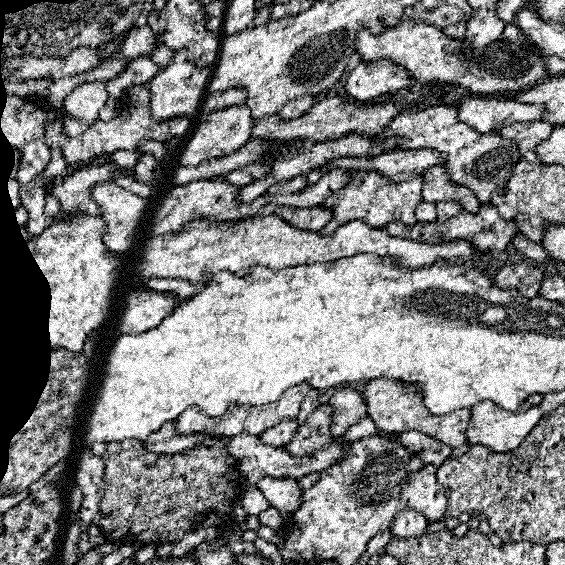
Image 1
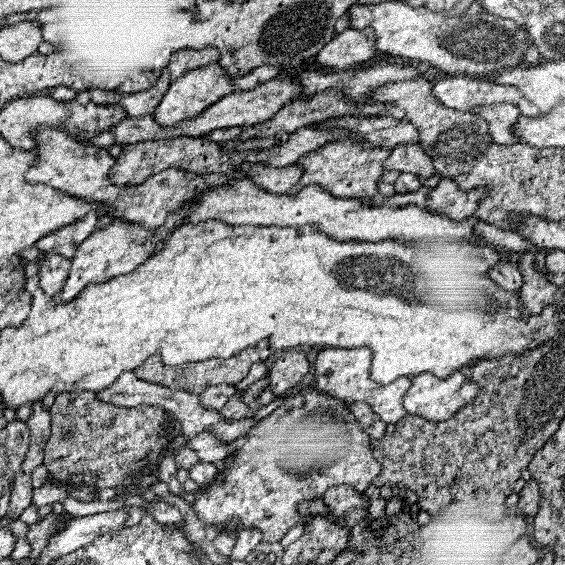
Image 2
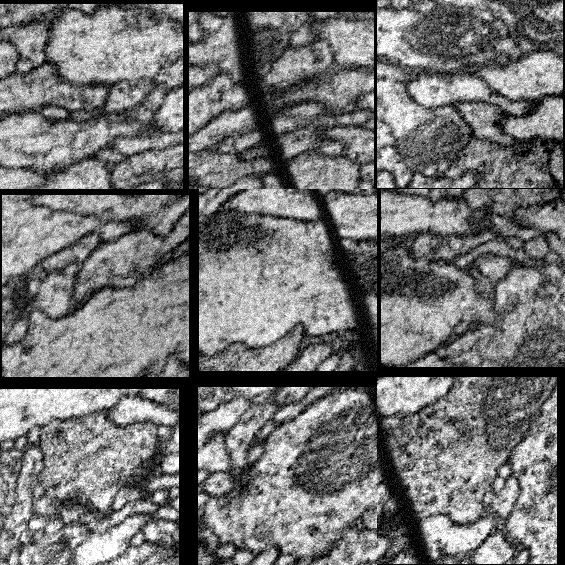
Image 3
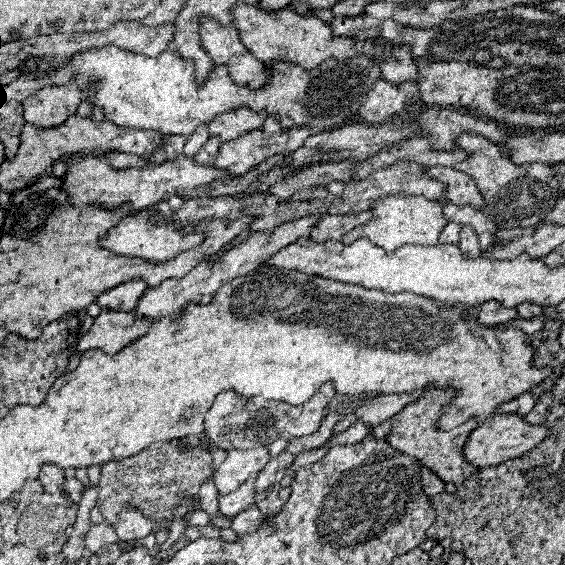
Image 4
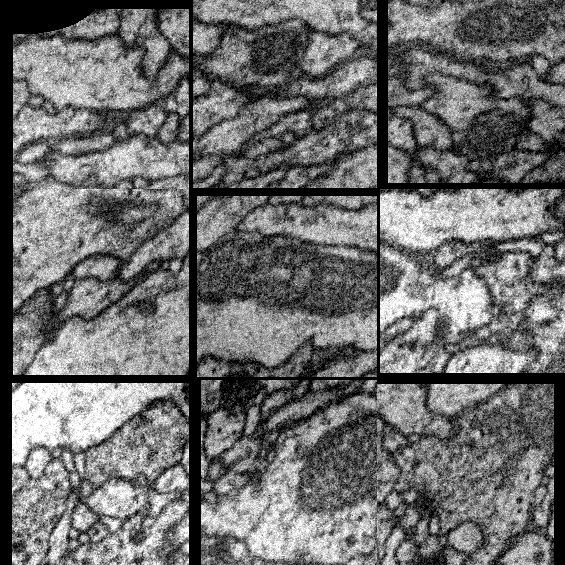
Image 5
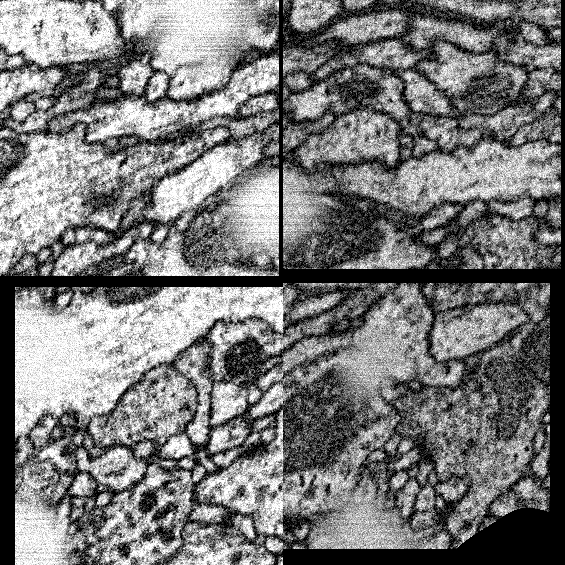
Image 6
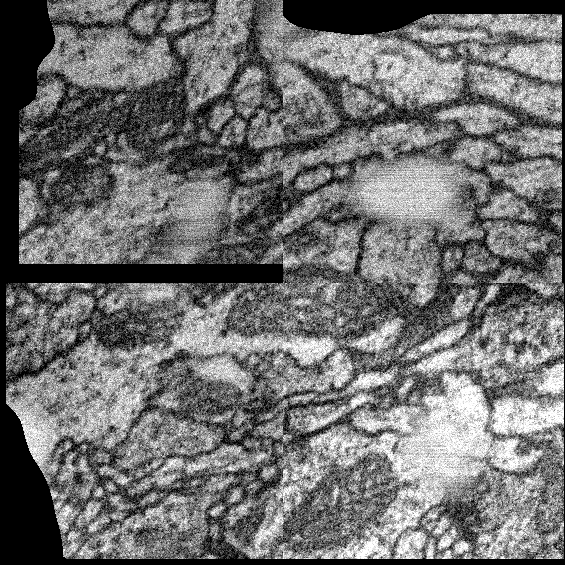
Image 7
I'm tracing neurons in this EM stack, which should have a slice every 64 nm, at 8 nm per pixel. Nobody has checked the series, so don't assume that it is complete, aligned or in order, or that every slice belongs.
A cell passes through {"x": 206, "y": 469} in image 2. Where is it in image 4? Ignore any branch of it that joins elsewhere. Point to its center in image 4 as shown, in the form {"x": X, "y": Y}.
{"x": 250, "y": 519}

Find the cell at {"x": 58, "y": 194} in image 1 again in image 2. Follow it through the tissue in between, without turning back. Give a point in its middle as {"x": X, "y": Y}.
{"x": 17, "y": 123}

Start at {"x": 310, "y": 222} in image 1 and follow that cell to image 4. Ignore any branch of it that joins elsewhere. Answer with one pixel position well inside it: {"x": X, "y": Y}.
{"x": 334, "y": 226}

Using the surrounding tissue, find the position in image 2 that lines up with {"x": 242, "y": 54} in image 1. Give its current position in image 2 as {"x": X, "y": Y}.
{"x": 221, "y": 13}

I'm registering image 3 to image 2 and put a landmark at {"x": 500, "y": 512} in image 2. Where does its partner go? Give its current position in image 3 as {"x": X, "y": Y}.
{"x": 477, "y": 507}

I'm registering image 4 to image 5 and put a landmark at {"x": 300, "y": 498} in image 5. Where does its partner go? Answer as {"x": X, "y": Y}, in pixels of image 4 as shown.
{"x": 308, "y": 538}

